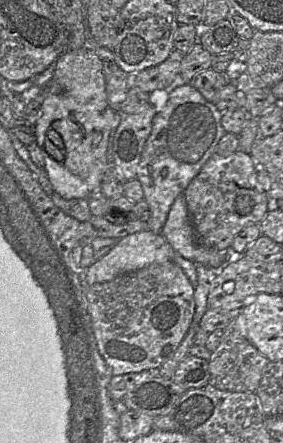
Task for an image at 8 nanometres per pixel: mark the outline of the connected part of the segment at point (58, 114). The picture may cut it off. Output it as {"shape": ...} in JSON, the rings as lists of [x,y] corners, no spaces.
{"shape":[[[81,47],[75,50],[65,50],[56,60],[56,69],[52,79],[42,88],[41,91],[41,104],[40,104],[40,115],[37,119],[35,126],[36,143],[42,151],[44,157],[44,169],[47,176],[53,186],[53,189],[65,199],[78,199],[78,203],[69,211],[64,211],[70,216],[76,218],[79,221],[86,221],[92,213],[89,208],[88,196],[91,192],[100,189],[100,184],[109,162],[107,162],[107,146],[108,139],[111,132],[114,132],[122,119],[122,114],[114,111],[108,102],[105,78],[103,73],[103,64],[99,57],[88,47]]]}

